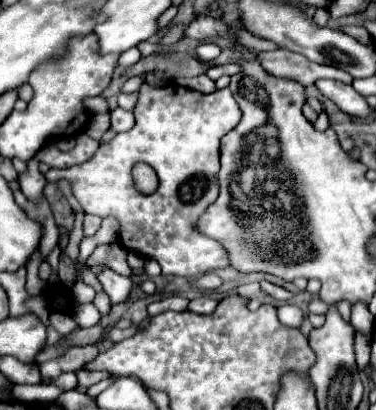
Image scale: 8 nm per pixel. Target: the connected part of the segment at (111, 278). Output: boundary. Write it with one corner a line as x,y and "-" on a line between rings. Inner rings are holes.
109,268
103,270
97,278
103,284
103,290
109,294
109,298
111,298
113,304
121,304
121,302
127,302
129,300
131,286
133,286
133,282
129,278
119,276
117,272
113,272

